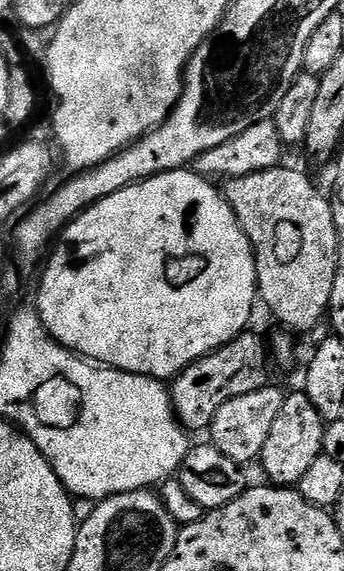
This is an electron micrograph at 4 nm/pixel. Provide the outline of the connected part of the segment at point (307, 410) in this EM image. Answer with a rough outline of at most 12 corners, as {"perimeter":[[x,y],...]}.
{"perimeter":[[285,393],[258,466],[299,487],[324,452],[310,396]]}

